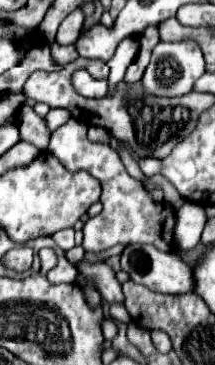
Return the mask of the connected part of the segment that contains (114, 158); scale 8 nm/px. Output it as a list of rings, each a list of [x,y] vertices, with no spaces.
[[[71,118],[67,124],[59,126],[51,134],[51,142],[47,150],[53,156],[57,156],[67,170],[71,172],[87,170],[103,186],[103,194],[101,194],[103,212],[99,216],[89,218],[83,226],[85,252],[91,252],[91,254],[105,252],[115,244],[151,244],[163,252],[173,250],[175,212],[167,204],[151,200],[151,194],[143,188],[143,184],[127,174],[119,154],[111,146],[89,142],[87,124]]]

